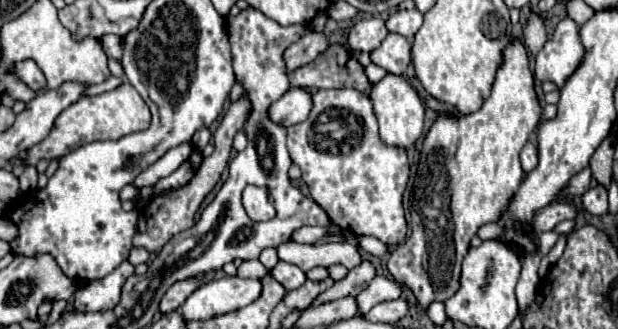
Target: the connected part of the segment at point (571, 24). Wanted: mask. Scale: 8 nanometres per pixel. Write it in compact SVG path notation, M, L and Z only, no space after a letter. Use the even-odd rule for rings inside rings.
M572 18L558 22L554 36L536 54L534 78L540 82L552 82L560 90L566 80L576 72L584 58L584 46L580 42L578 24Z

